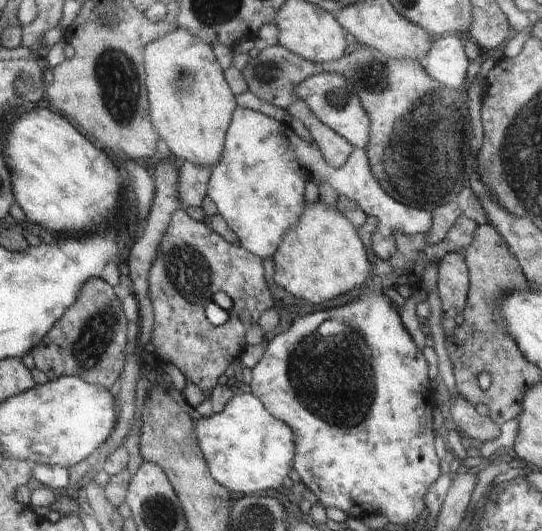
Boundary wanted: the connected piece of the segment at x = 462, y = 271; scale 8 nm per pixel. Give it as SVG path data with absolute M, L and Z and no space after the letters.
M458 252L444 255L438 265L438 294L442 302L442 328L450 334L456 326L454 316L467 308L468 268Z

